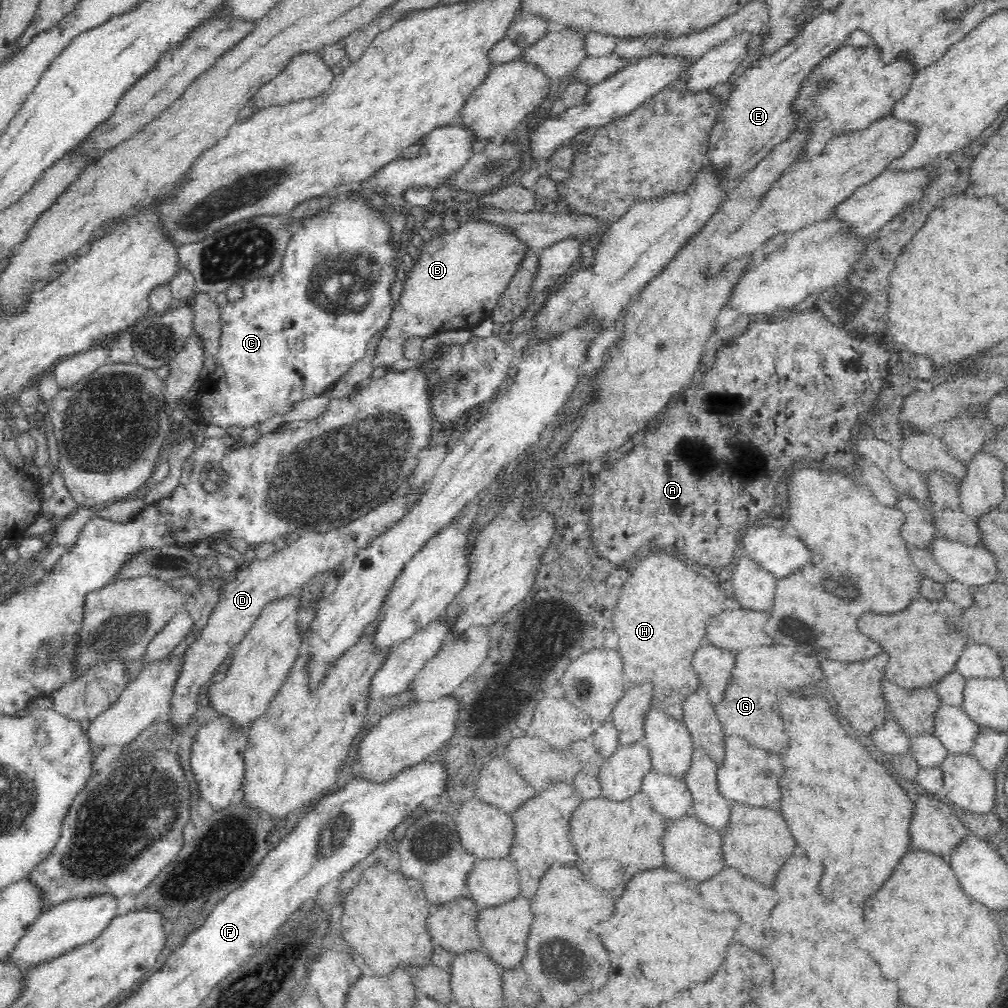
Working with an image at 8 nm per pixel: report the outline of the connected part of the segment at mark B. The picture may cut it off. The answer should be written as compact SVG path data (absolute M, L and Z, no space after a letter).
M480 220L468 221L449 233L442 230L434 233L432 240L428 240L420 248L420 256L413 261L406 277L402 277L404 286L400 298L392 302L391 314L374 350L376 354L372 358L372 366L390 366L396 360L402 359L405 344L410 338L420 336L426 339L443 330L469 334L493 312L500 294L506 290L509 280L516 272L517 264L527 250L527 246L519 242L509 230L501 230Z

